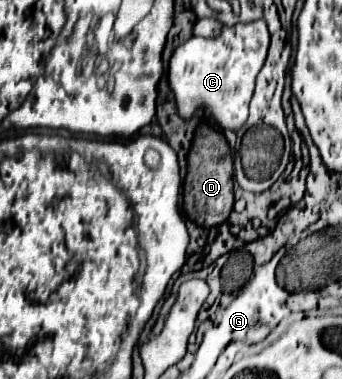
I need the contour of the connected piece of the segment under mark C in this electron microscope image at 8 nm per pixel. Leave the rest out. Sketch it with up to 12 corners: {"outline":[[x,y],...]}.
{"outline":[[263,19],[190,37],[168,61],[182,121],[248,119],[270,45]]}

